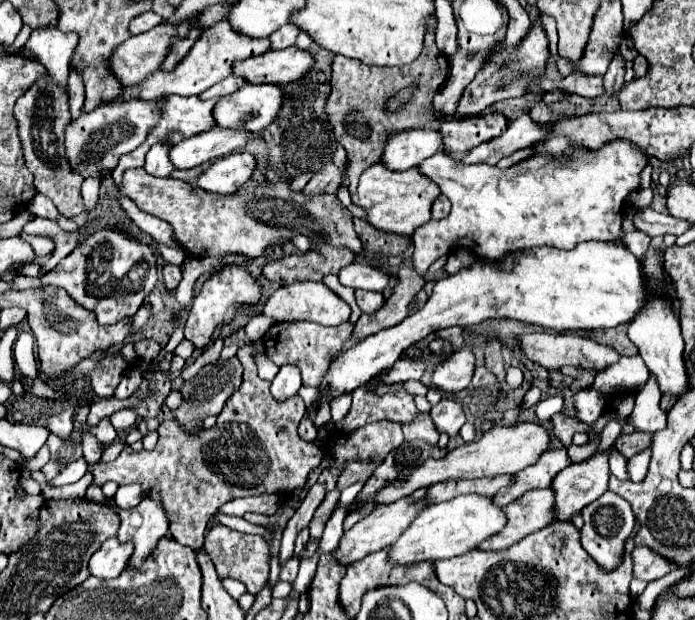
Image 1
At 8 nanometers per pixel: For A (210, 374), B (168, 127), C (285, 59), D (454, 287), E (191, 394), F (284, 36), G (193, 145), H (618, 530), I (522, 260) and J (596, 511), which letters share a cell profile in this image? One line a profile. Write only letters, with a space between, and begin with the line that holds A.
A E
B
C
D I
F
G
H J

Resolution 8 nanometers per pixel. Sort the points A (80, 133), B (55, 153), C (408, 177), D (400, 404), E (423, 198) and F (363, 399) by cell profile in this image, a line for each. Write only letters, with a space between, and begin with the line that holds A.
A
B
C E
D F

